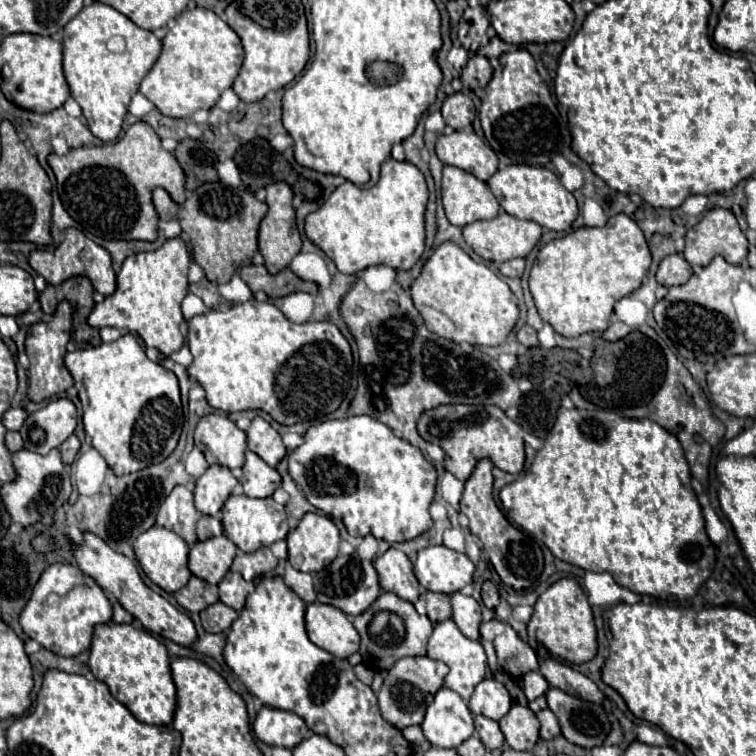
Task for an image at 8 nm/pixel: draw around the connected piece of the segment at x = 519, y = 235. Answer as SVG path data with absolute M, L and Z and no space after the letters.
M501 211L499 217L495 217L491 221L475 221L475 223L465 225L463 237L465 237L467 245L481 259L493 261L493 263L505 263L505 261L515 259L515 257L527 257L541 239L541 227L535 221L521 221L521 219Z

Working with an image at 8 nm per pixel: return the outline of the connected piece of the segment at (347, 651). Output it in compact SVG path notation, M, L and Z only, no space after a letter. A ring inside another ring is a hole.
M311 603L307 605L305 621L311 641L331 655L347 659L359 651L359 633L341 609L335 609L333 605Z

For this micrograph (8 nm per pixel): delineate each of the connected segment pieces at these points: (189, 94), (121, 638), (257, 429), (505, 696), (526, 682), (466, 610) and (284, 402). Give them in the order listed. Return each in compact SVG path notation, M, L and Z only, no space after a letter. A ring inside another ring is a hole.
M211 9L183 11L163 39L163 51L153 69L141 81L139 91L167 117L191 117L199 109L215 107L219 95L229 89L243 63L239 35Z
M97 625L91 643L89 669L139 721L149 725L171 725L177 707L177 689L171 677L167 647L151 633L135 629L133 625Z
M263 417L253 419L253 425L247 431L247 445L253 453L257 453L271 467L277 467L277 463L287 453L281 441L281 435Z
M483 679L469 699L469 709L499 721L511 709L511 695L497 679Z
M529 671L529 673L525 673L525 675L521 677L521 687L523 687L523 691L525 691L525 695L527 695L529 701L537 699L539 695L543 695L543 693L549 689L545 677L543 677L539 671Z
M463 593L451 595L453 607L453 621L457 623L459 631L469 639L479 639L479 625L481 625L481 605Z
M257 299L233 305L229 311L211 309L203 315L193 317L189 321L187 345L193 353L193 365L187 369L189 375L203 385L207 403L227 413L261 409L283 425L319 421L339 409L351 383L351 345L333 323L307 321L303 325L297 325L291 323L273 303L259 303Z

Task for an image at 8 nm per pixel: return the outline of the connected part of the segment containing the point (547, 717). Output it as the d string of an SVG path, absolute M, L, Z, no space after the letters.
M549 707L547 709L541 709L537 713L537 719L541 721L541 739L553 739L553 737L561 735L559 721L557 721L557 717L553 715L553 711Z

